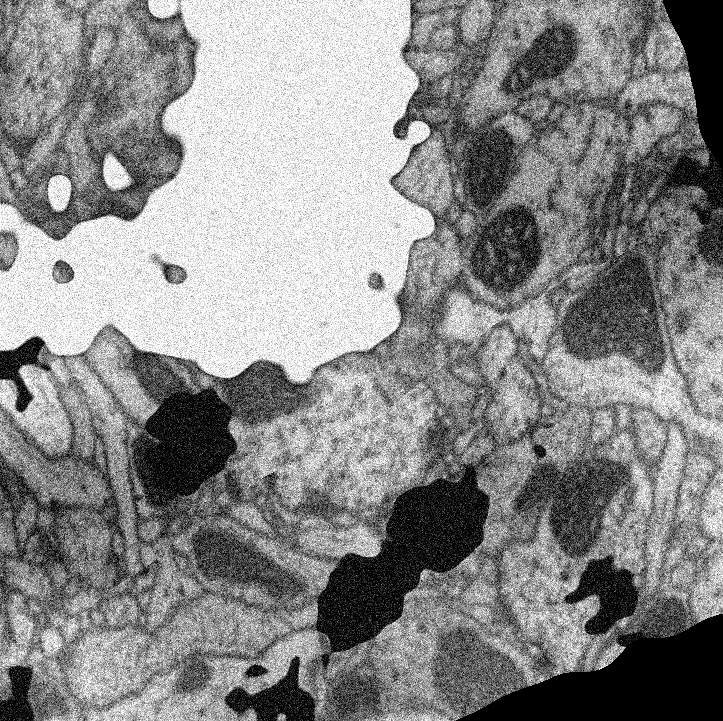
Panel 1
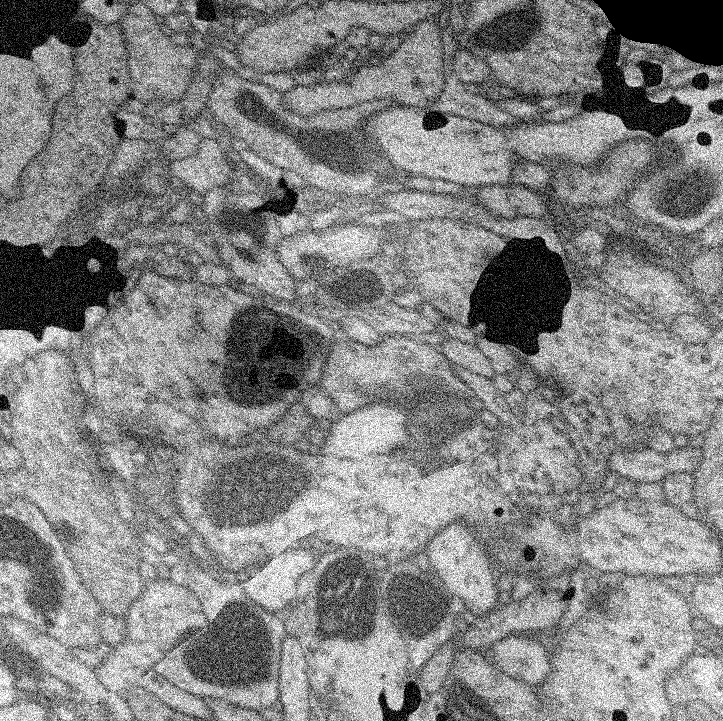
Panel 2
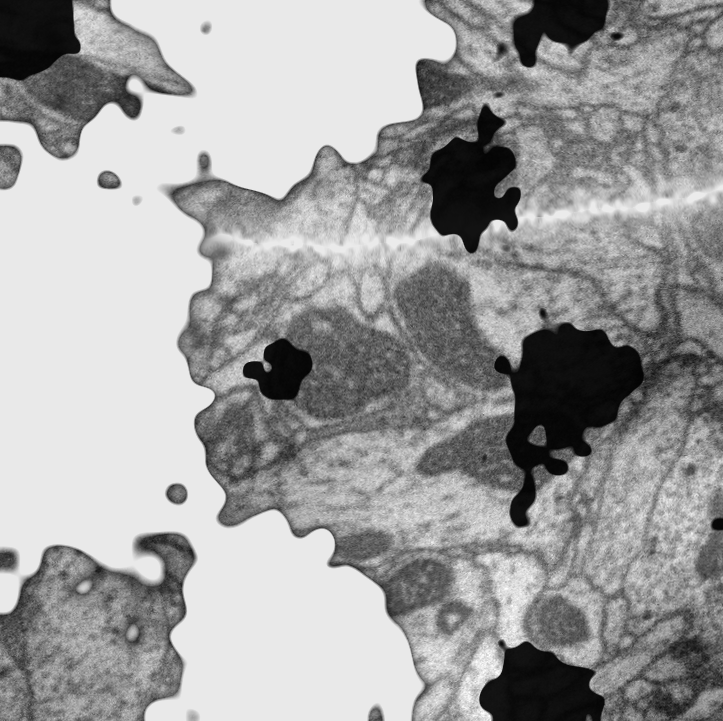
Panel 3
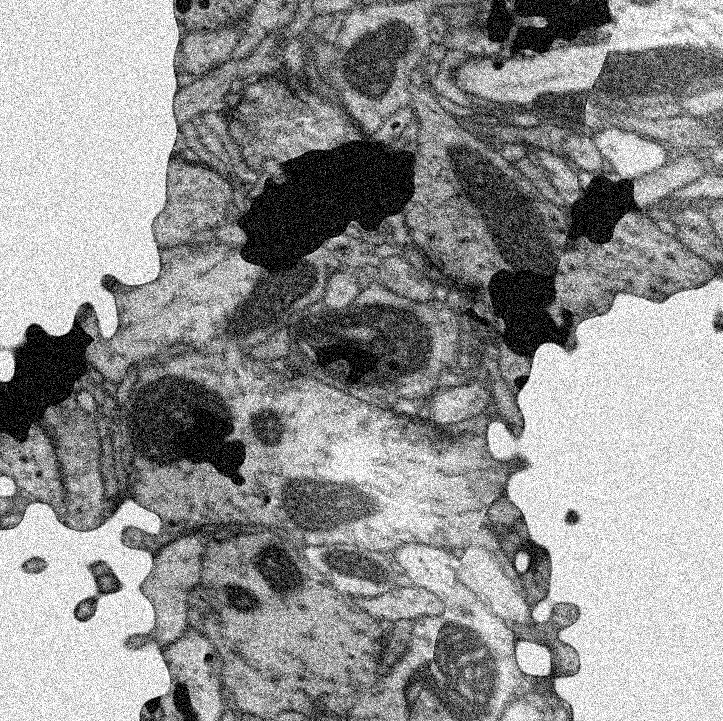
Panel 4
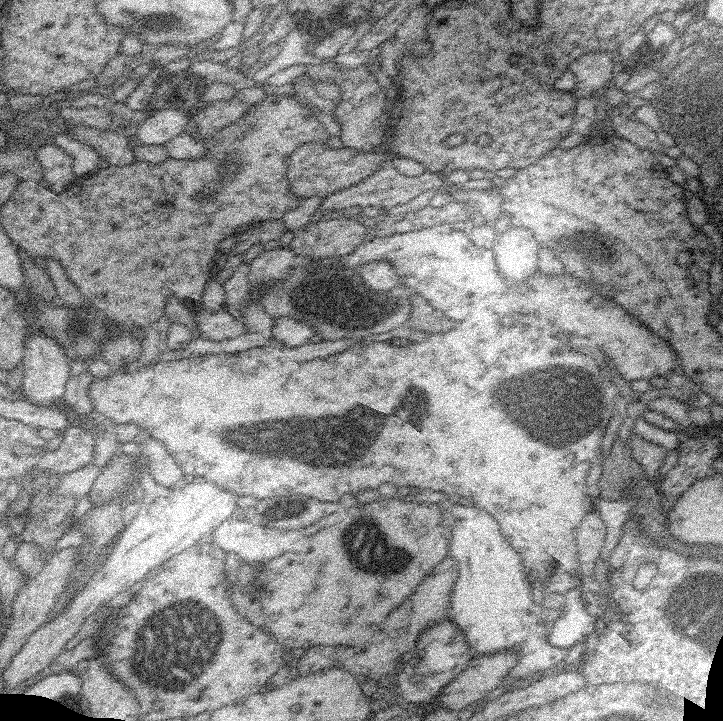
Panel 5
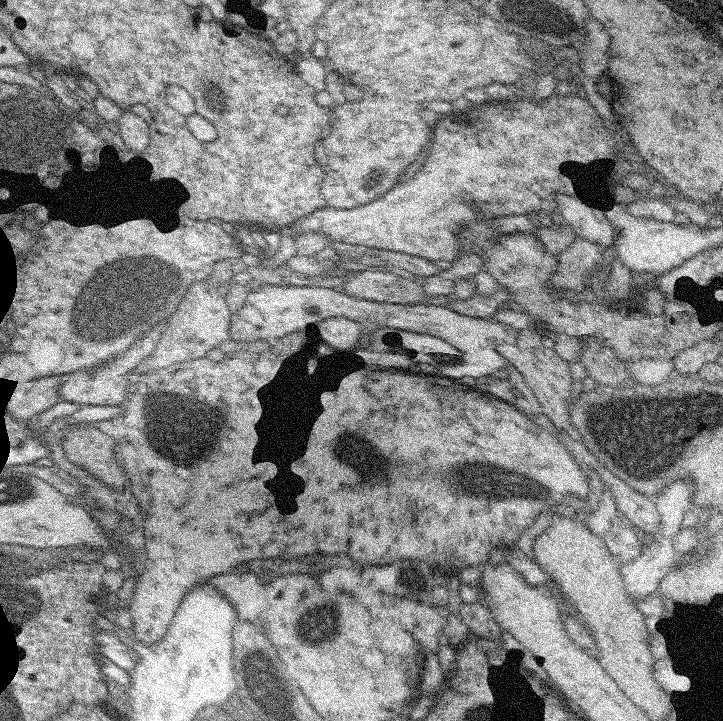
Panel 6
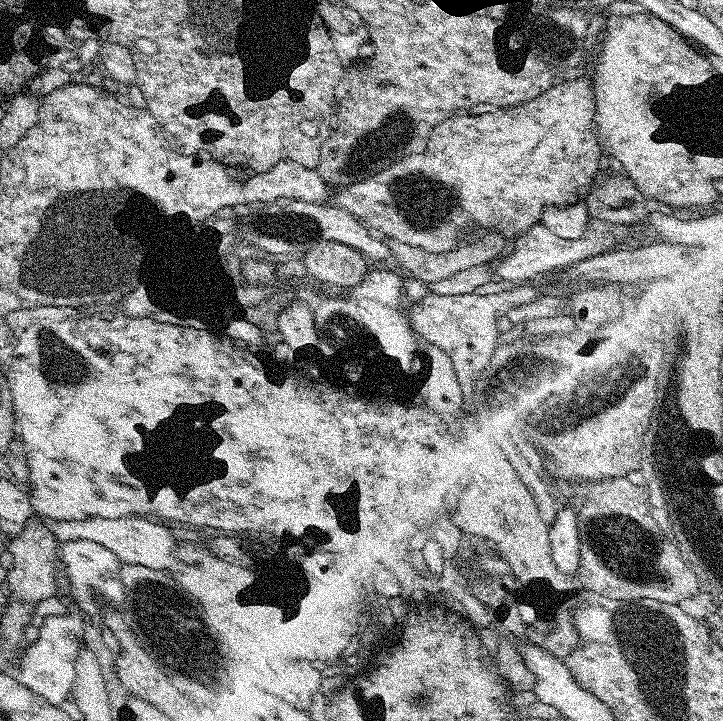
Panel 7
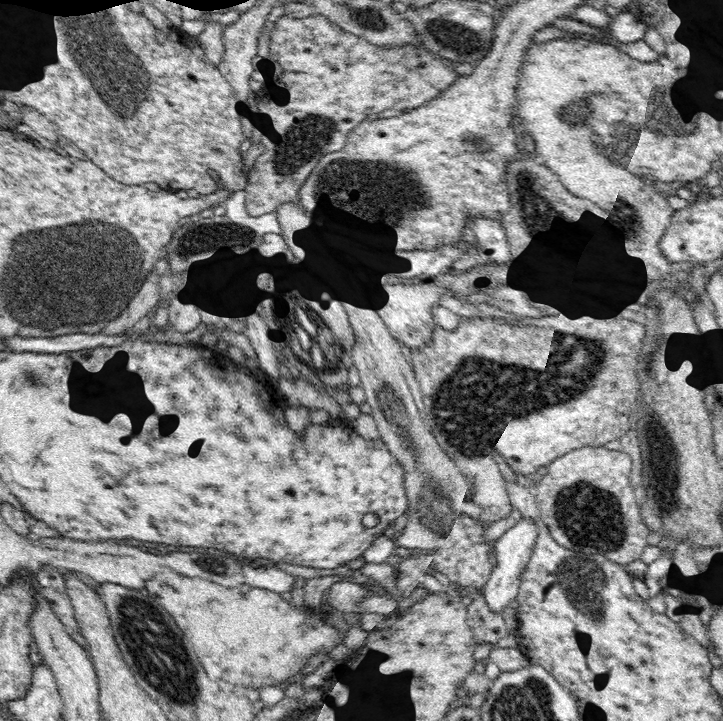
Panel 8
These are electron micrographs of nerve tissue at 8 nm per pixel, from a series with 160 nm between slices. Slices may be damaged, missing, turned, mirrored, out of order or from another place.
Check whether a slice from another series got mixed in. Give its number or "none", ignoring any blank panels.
none

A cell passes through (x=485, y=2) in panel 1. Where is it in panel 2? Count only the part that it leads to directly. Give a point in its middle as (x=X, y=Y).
(x=522, y=658)

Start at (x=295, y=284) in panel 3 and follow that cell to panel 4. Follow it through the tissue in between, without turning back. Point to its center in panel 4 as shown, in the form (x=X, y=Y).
(x=399, y=277)

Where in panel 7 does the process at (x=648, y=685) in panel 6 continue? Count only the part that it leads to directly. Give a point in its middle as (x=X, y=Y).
(x=498, y=505)

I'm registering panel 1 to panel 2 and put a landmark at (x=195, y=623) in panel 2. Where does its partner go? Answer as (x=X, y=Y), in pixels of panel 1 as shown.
(x=572, y=371)

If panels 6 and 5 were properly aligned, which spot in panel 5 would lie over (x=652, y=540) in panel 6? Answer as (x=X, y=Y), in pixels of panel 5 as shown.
(x=90, y=418)

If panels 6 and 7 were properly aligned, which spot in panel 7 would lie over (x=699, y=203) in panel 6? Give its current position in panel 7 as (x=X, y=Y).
(x=689, y=211)

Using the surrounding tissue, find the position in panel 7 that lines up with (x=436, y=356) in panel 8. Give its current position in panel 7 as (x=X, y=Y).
(x=470, y=337)

